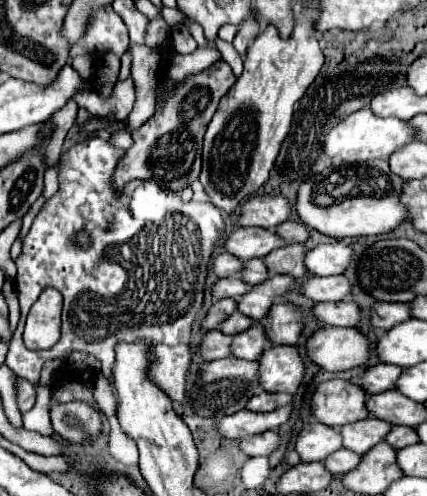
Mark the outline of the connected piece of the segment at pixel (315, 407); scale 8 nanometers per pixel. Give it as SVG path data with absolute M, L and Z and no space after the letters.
M348 380L320 382L312 394L310 412L316 420L332 428L370 416L366 408L366 392Z

